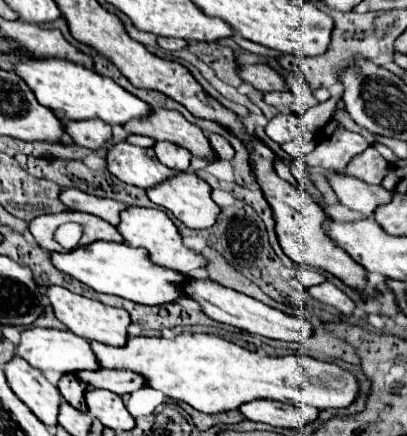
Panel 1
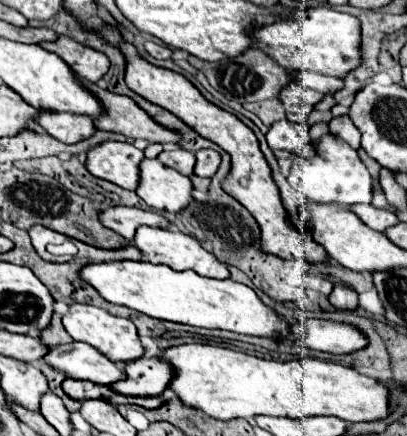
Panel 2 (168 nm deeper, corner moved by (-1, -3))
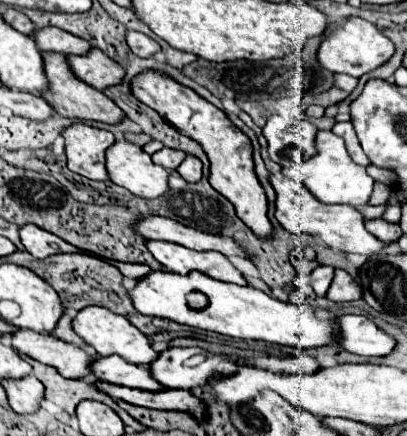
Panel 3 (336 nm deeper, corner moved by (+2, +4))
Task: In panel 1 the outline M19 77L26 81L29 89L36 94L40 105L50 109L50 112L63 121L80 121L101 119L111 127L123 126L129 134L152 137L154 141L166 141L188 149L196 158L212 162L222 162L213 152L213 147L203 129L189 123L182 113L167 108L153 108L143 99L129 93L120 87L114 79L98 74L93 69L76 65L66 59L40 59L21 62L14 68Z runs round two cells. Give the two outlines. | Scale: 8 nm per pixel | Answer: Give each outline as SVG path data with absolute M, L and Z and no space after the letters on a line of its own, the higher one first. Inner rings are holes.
M48 58L21 62L14 70L36 94L38 103L63 121L101 119L113 127L152 115L152 106L120 87L114 79L66 59Z
M153 108L152 115L145 119L135 119L123 125L129 134L152 137L154 141L166 141L188 149L196 158L212 162L222 162L213 152L213 147L203 129L189 123L182 113L167 108Z

